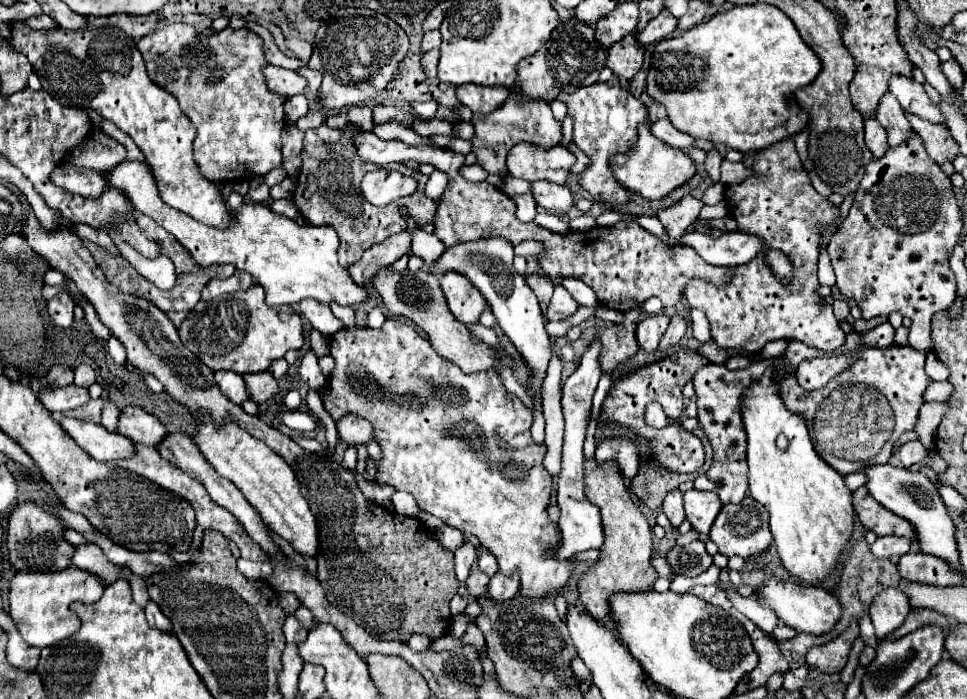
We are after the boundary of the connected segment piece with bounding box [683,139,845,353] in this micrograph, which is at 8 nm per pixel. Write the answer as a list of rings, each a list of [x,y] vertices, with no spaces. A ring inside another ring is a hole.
[[[783,139],[755,153],[755,175],[747,177],[743,183],[725,187],[727,207],[737,221],[737,229],[763,239],[763,251],[751,259],[751,263],[733,267],[733,277],[727,285],[715,287],[715,283],[695,277],[683,291],[691,307],[707,313],[711,337],[721,349],[747,349],[757,353],[769,341],[797,339],[815,349],[837,351],[845,341],[845,333],[839,329],[831,305],[817,295],[821,229],[833,225],[839,217],[839,207],[831,205],[827,197],[821,197],[813,189],[809,175],[799,161],[793,139]],[[769,249],[779,249],[789,257],[793,275],[787,283],[767,267],[765,253]]]

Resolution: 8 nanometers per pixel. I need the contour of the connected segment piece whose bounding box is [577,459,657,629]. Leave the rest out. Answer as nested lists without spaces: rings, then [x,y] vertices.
[[[585,459],[585,491],[587,499],[595,503],[601,511],[601,523],[603,523],[603,547],[599,561],[593,569],[589,569],[579,581],[579,599],[587,613],[601,623],[605,623],[607,629],[611,629],[609,619],[609,597],[615,591],[647,591],[653,587],[657,579],[657,571],[651,565],[651,529],[647,525],[647,519],[641,515],[641,511],[633,505],[629,491],[625,487],[625,479],[621,475],[621,469],[615,461],[597,463],[595,459]]]

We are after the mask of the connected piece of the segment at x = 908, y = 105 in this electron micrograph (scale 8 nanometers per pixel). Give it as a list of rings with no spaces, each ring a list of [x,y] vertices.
[[[893,75],[889,79],[889,91],[897,97],[897,101],[901,103],[901,107],[907,113],[911,113],[911,115],[915,115],[919,119],[931,121],[931,123],[947,125],[947,119],[941,113],[939,105],[931,103],[931,99],[927,97],[921,83],[913,81],[913,79],[905,79],[901,75]]]

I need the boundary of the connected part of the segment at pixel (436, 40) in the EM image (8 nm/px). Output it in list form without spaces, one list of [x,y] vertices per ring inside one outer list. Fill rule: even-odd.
[[[429,31],[423,35],[423,43],[421,43],[421,51],[427,53],[431,49],[437,49],[441,45],[441,33],[439,31]]]

